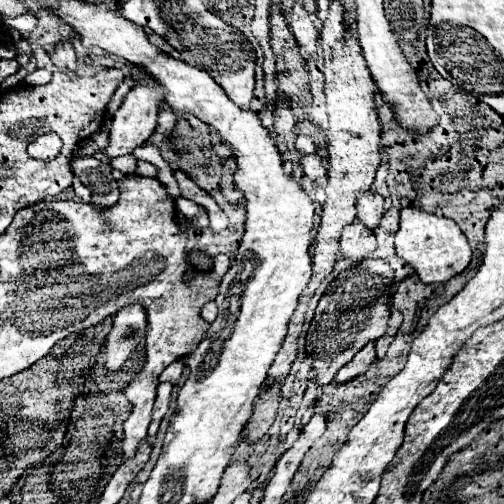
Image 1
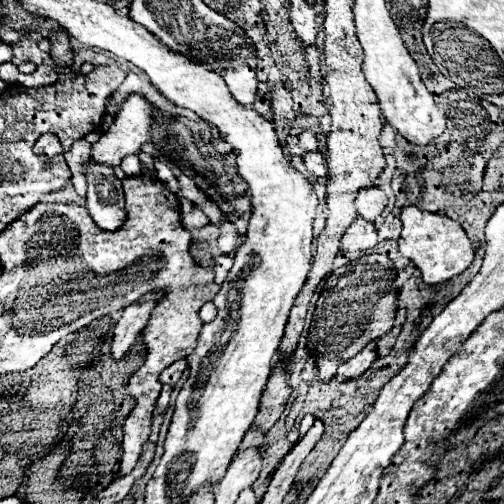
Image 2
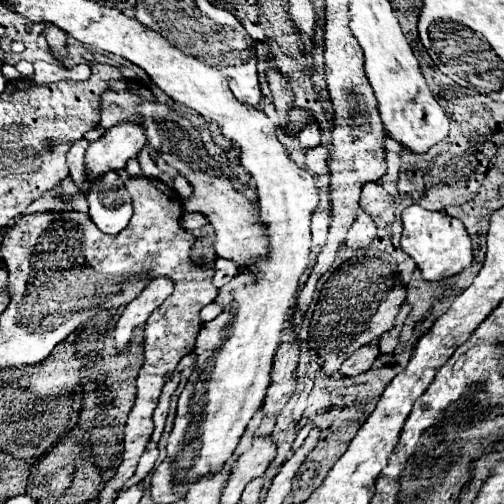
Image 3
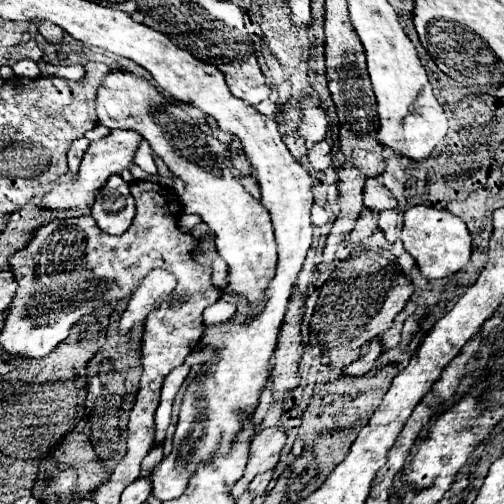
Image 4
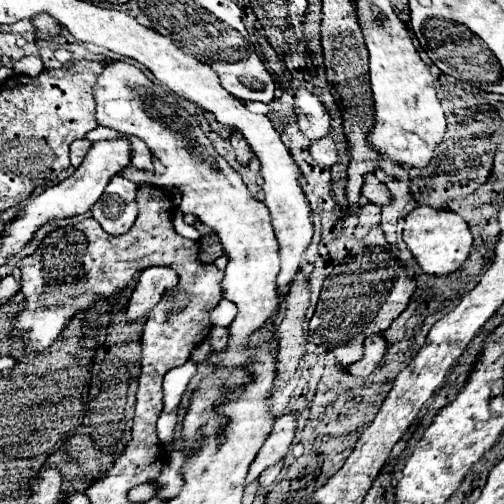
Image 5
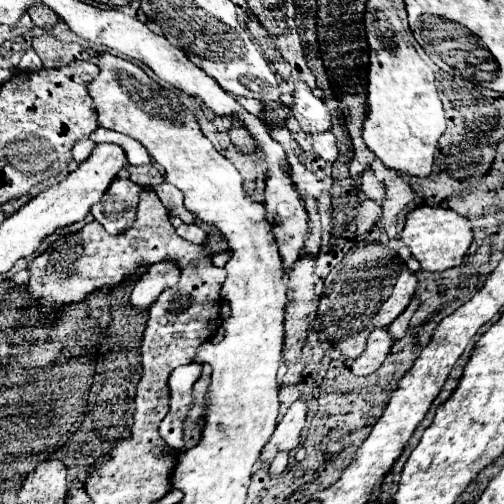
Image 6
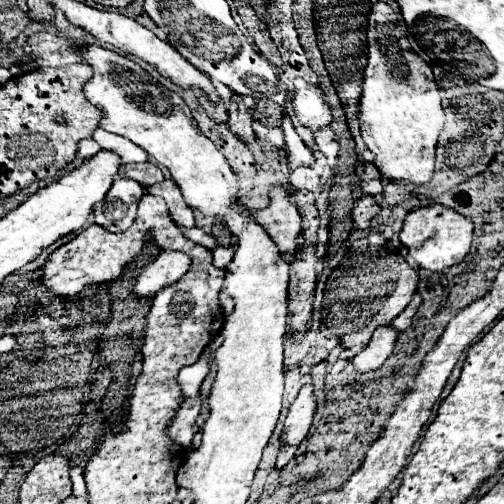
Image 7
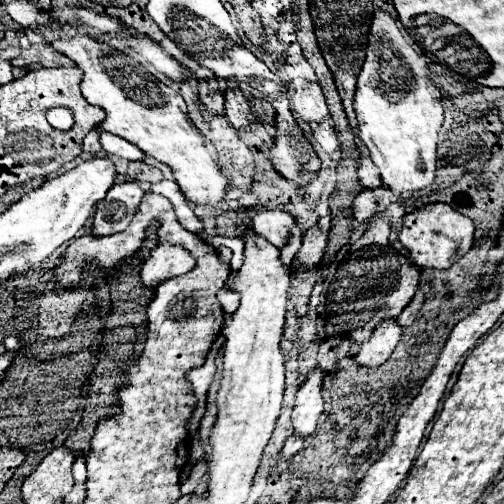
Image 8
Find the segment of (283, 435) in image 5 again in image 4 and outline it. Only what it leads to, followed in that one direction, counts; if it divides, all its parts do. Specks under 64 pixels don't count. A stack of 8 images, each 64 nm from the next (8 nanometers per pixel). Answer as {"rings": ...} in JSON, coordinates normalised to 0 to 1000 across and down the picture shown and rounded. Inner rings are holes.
{"rings":[[[556,845],[532,849],[504,865],[504,873],[496,881],[496,909],[492,909],[484,944],[460,968],[464,992],[472,992],[472,984],[480,984],[488,976],[488,968],[504,944],[512,944],[528,933],[540,933],[552,921],[563,877],[567,877],[567,861],[563,861],[563,849],[556,849]]]}

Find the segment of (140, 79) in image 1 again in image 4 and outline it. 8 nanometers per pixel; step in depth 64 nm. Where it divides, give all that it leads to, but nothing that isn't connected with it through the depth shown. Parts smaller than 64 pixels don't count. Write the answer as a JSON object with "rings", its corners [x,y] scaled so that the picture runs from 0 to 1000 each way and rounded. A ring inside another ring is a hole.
{"rings":[[[222,258],[210,274],[179,282],[179,290],[167,306],[167,317],[159,325],[159,345],[143,361],[103,373],[87,389],[83,409],[87,413],[171,413],[171,409],[179,409],[187,401],[190,381],[202,373],[202,365],[214,357],[214,349],[234,345],[262,325],[278,282],[282,282],[282,270],[262,258]]]}

